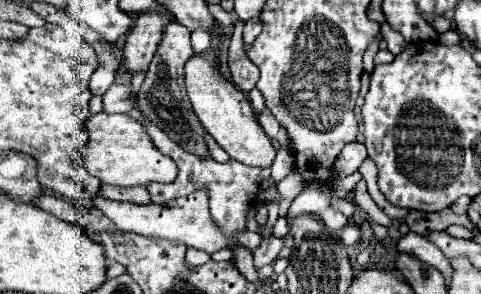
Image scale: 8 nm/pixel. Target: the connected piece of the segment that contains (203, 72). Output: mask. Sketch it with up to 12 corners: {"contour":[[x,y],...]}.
{"contour":[[211,56],[185,64],[197,118],[233,160],[273,164],[247,94]]}

